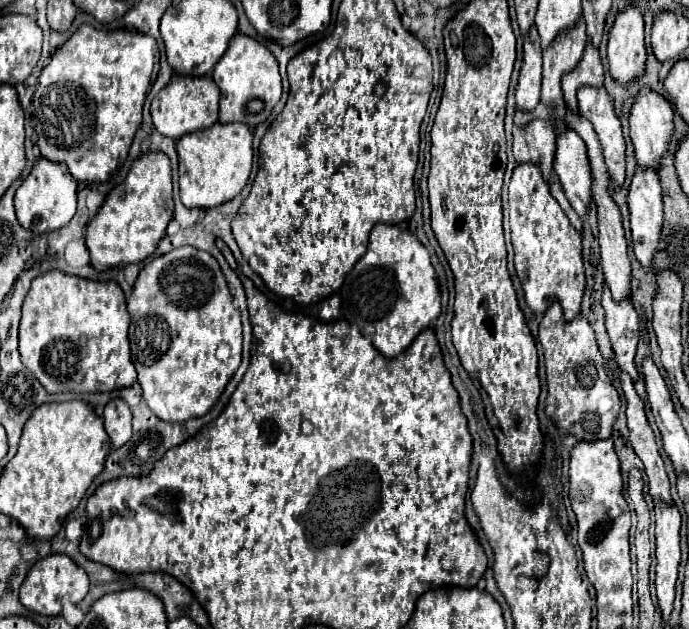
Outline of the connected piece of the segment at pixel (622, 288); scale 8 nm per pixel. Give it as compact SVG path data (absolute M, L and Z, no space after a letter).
M566 112L566 122L568 126L578 132L582 136L582 140L586 142L588 146L588 156L590 156L590 164L592 164L592 176L594 176L594 182L592 182L592 194L594 194L594 202L598 204L598 230L600 230L600 248L602 248L602 268L604 268L604 284L610 288L612 292L612 298L614 302L622 302L622 300L630 300L630 260L628 260L628 254L626 254L626 238L624 238L624 230L622 230L622 220L620 220L620 212L618 212L618 206L614 204L614 200L608 196L608 174L606 174L606 168L604 168L604 162L602 162L602 150L600 150L600 144L598 144L598 138L590 126L590 122L586 118L582 118L580 114L572 114L572 112Z

